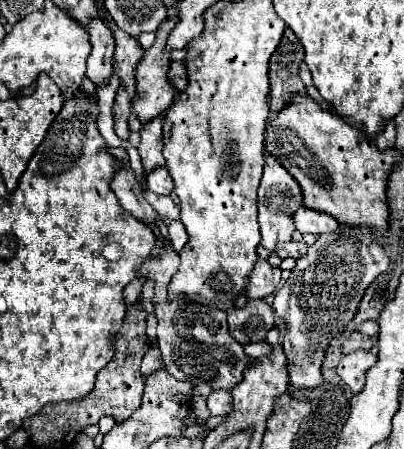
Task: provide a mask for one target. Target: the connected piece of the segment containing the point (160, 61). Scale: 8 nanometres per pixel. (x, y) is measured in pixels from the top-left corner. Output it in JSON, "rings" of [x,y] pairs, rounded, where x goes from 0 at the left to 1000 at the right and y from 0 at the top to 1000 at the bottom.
{"rings":[[[438,38],[408,47],[408,51],[389,65],[384,96],[359,114],[359,127],[344,136],[344,145],[339,145],[339,154],[334,154],[339,194],[334,194],[334,220],[329,220],[329,252],[339,256],[339,265],[349,269],[349,278],[359,278],[359,274],[379,269],[384,261],[394,261],[394,256],[423,234],[423,225],[433,220],[433,198],[408,180],[408,163],[413,163],[413,154],[418,154],[418,145],[423,145],[418,114],[408,114],[408,91],[413,91],[413,78],[418,78],[423,65],[428,65],[428,51],[438,51]]]}

